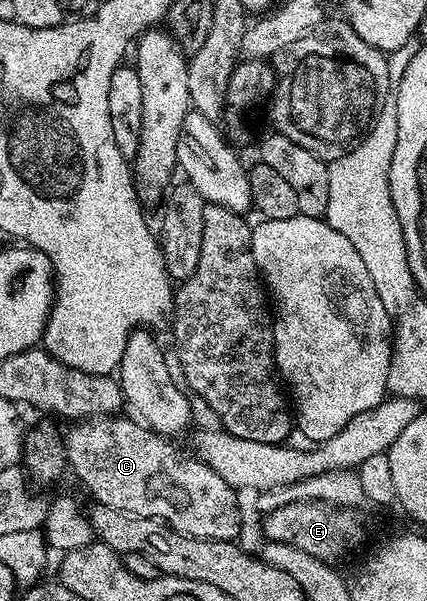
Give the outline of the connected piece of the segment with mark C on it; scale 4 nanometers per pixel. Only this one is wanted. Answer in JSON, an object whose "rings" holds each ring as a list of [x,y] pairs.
{"rings":[[[93,416],[90,420],[76,421],[70,427],[73,429],[64,433],[68,467],[94,496],[92,499],[139,518],[158,520],[187,537],[238,539],[241,530],[238,491],[200,460],[184,460],[166,437],[126,416]]]}

